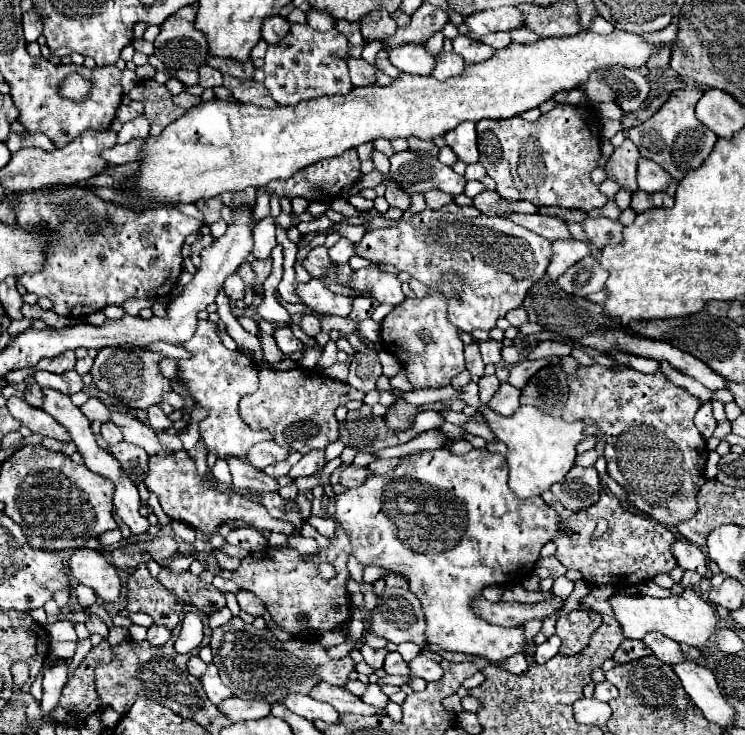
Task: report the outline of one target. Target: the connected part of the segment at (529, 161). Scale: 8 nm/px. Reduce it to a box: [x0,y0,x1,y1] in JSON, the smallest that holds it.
[476,104,608,212]

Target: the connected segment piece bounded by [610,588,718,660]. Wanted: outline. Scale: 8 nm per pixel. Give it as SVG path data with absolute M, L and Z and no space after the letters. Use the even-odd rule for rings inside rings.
M684 588L682 594L670 596L670 598L652 598L652 596L614 596L610 598L610 604L614 608L614 616L620 622L624 636L640 640L646 632L660 632L680 644L688 644L702 650L702 658L712 658L710 642L716 634L716 612L714 608L704 602L692 588Z

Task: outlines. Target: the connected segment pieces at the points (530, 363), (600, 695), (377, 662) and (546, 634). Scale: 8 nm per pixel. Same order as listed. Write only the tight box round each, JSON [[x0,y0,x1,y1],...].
[[508,360,550,388],[594,682,618,702],[360,644,386,670],[534,616,556,644]]

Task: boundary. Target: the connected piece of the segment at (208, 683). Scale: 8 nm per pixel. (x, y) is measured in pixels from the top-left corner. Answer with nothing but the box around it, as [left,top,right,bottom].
[200,664,232,704]

